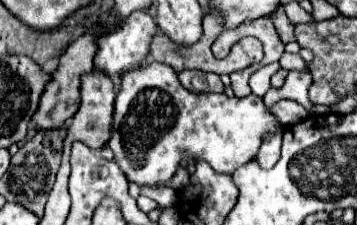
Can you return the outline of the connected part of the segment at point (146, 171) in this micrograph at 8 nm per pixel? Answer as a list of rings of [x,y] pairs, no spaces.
[[[152,61],[122,75],[120,91],[116,95],[114,129],[108,147],[114,151],[114,161],[130,181],[158,187],[158,183],[172,179],[184,155],[190,159],[206,159],[214,171],[234,173],[238,167],[256,157],[264,131],[274,131],[276,127],[280,127],[280,123],[268,115],[268,109],[258,95],[252,93],[240,99],[226,97],[224,93],[192,93],[180,85],[178,73],[170,65]]]

